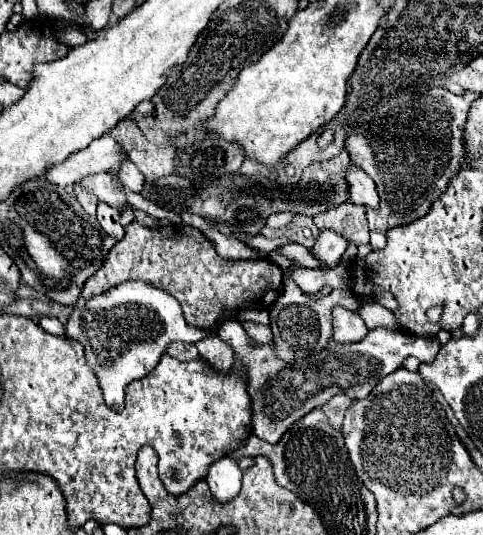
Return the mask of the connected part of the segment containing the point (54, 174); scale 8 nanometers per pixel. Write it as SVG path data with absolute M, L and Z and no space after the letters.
M106 133L100 139L94 139L86 149L72 153L64 163L52 165L46 171L46 177L50 183L68 187L92 173L118 171L124 159L126 153L122 153L120 145Z

